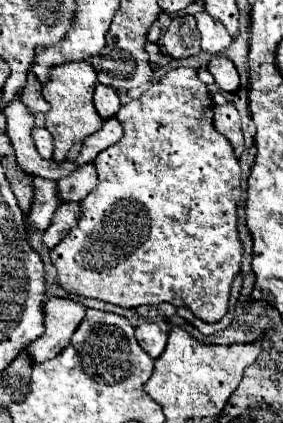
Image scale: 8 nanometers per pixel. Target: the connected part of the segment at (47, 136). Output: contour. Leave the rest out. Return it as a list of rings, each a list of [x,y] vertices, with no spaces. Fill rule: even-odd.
[[[34,128],[32,130],[32,138],[34,138],[38,154],[42,158],[50,160],[52,158],[52,134],[46,128]]]

